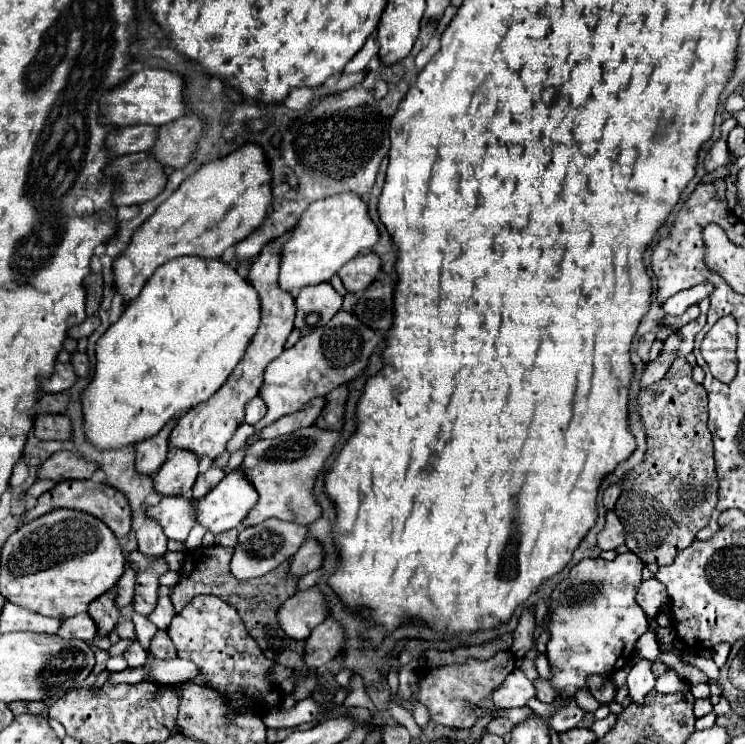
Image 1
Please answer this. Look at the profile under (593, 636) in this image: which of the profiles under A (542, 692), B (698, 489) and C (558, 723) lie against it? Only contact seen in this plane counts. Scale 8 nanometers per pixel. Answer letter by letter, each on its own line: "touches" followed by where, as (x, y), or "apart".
A: touches (552, 688)
B: touches (638, 556)
C: touches (564, 700)

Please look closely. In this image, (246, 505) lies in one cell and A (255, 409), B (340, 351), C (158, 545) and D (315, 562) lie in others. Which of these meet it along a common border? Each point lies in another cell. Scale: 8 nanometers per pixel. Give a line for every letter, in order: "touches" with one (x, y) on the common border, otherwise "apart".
A: apart
B: touches (233, 469)
C: apart
D: apart

